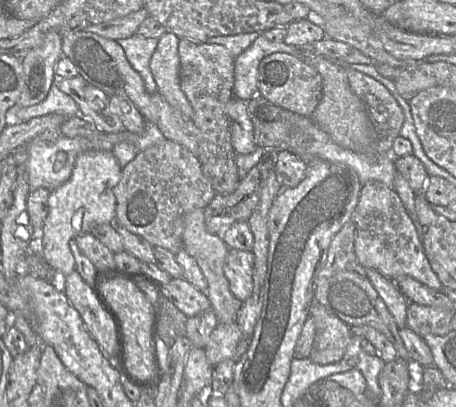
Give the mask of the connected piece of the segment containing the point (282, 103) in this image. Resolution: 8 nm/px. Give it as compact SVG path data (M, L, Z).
M284 52L272 53L263 58L259 64L259 94L271 103L293 113L311 117L319 104L322 89L322 76L300 57Z

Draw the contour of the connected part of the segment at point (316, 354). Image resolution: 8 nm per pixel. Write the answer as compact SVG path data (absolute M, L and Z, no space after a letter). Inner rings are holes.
M317 302L312 303L310 315L316 327L310 359L320 365L339 362L353 337L351 327Z

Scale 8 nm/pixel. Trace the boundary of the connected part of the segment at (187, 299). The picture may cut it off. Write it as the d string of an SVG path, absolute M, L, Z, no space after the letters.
M184 277L172 278L169 283L162 284L162 290L164 297L187 317L193 317L212 308L206 292L196 288Z

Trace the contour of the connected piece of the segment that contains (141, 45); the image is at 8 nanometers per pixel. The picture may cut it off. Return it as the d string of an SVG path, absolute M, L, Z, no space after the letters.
M138 34L116 42L123 48L131 66L143 79L145 90L149 94L158 91L157 84L150 69L150 60L157 47L159 39L145 38Z

